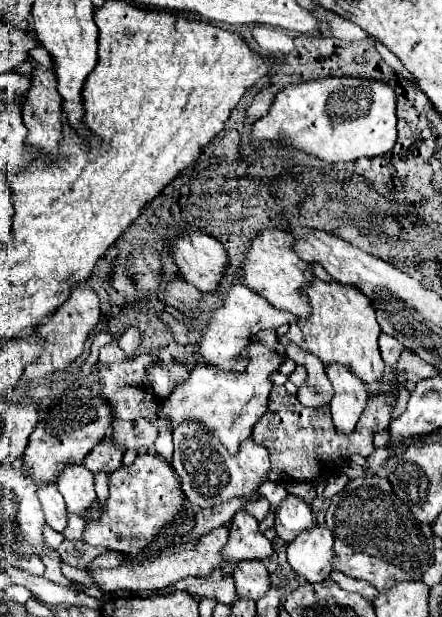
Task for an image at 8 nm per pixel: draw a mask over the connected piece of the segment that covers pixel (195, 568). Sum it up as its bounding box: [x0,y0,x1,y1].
[91,526,229,592]

